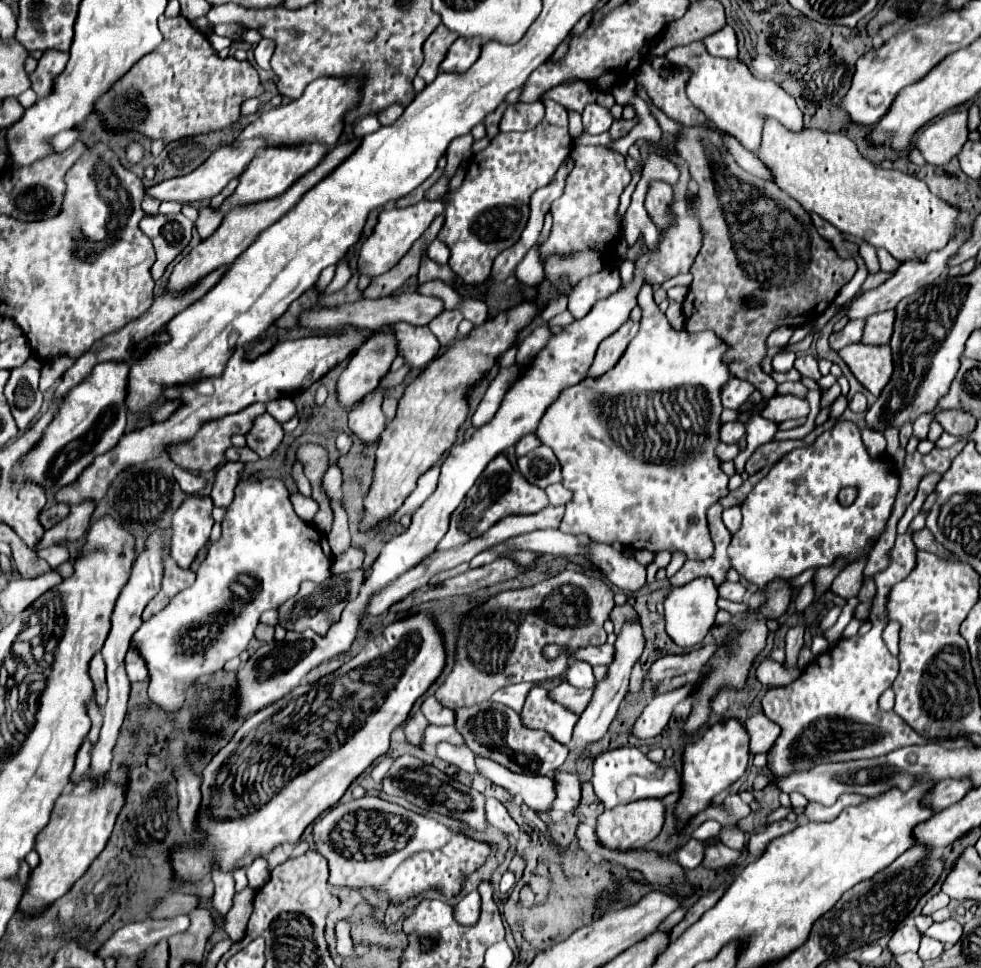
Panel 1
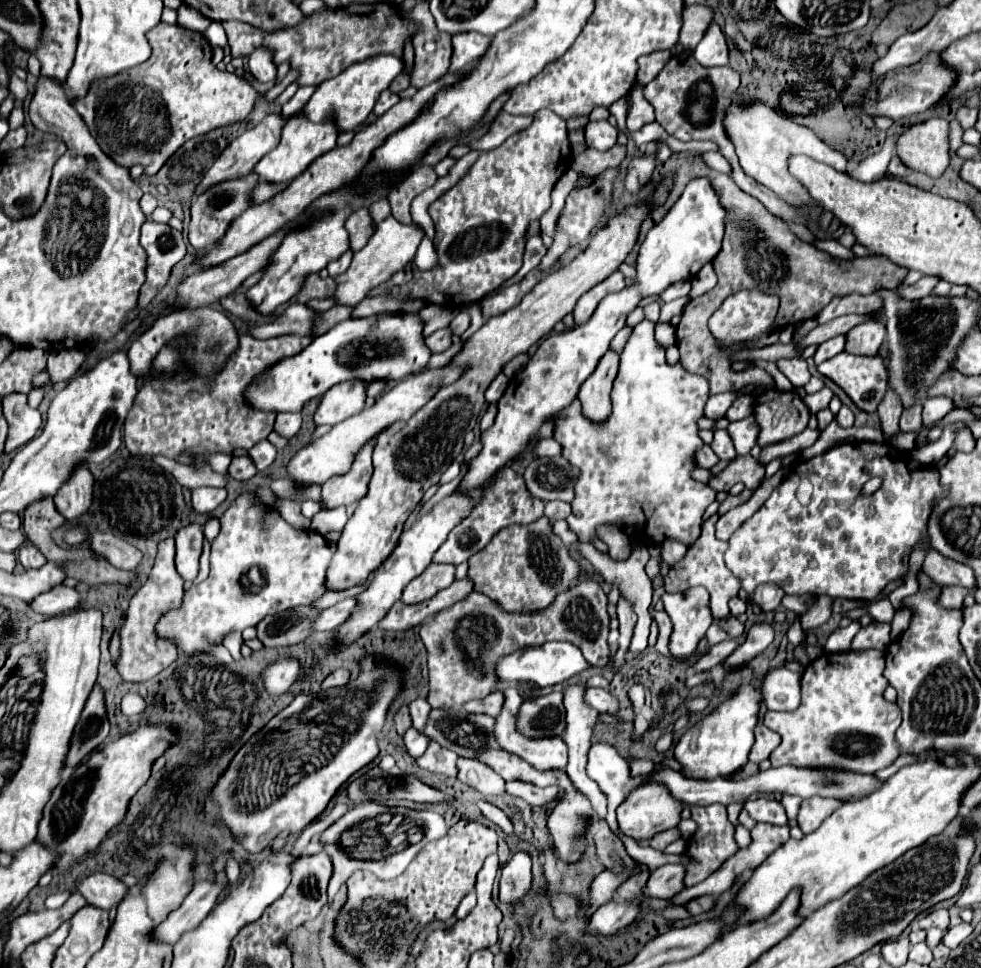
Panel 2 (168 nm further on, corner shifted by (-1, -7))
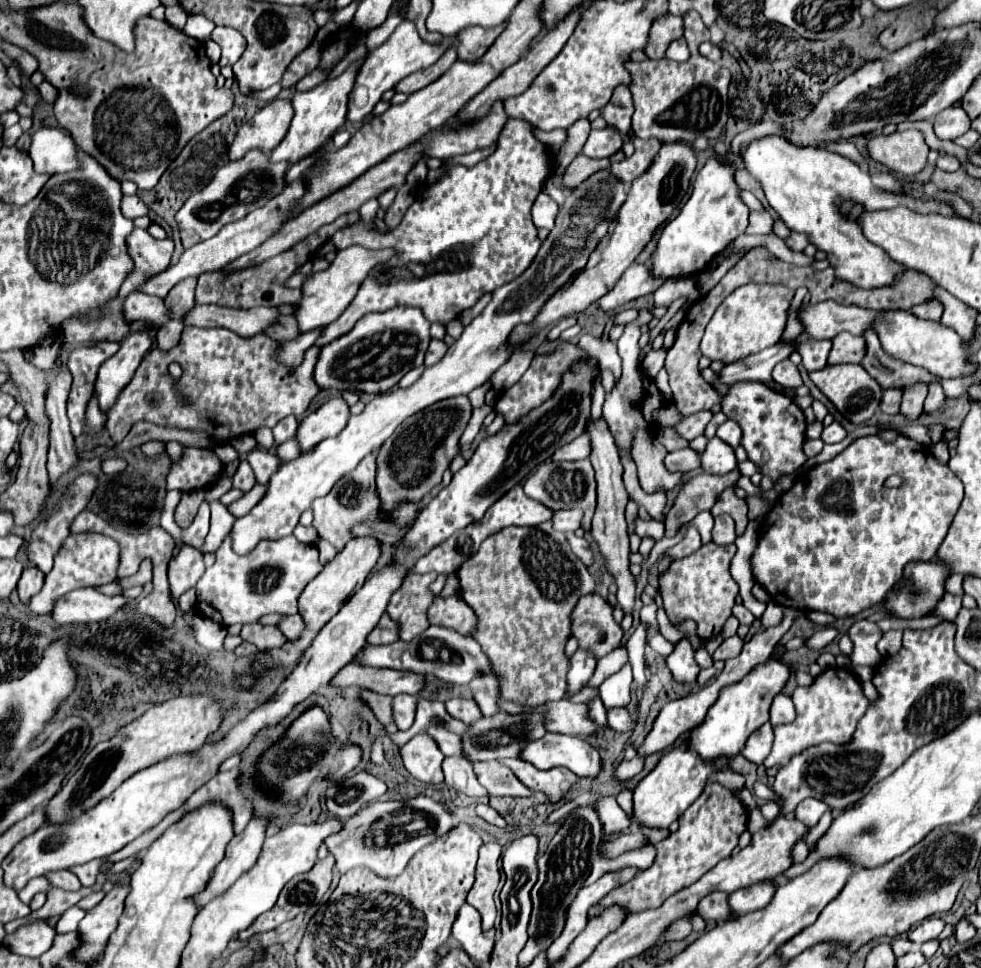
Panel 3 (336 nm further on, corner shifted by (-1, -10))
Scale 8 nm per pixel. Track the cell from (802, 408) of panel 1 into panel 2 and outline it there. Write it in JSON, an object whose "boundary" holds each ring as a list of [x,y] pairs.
{"boundary":[[[768,389],[756,397],[754,415],[760,425],[758,445],[766,447],[804,431],[808,427],[810,409],[796,391],[784,393],[778,389]]]}

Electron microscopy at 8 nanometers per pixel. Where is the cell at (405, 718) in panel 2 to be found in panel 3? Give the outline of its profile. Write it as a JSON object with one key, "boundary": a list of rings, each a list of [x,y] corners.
{"boundary":[[[362,690],[360,700],[366,702],[372,708],[372,712],[378,718],[380,724],[390,724],[392,722],[392,710],[390,710],[392,708],[392,698],[390,696],[380,696],[380,694]]]}

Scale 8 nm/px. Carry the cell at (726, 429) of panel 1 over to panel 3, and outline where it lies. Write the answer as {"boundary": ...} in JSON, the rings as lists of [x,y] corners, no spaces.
{"boundary":[[[716,436],[708,440],[706,450],[702,452],[702,470],[708,474],[728,474],[736,468],[736,456],[726,442],[718,440]]]}

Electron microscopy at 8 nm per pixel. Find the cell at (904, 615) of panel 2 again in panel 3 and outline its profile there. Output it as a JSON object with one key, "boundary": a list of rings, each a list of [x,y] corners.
{"boundary":[[[946,594],[940,602],[942,604],[938,606],[938,610],[934,614],[942,616],[944,620],[952,620],[962,608],[962,596],[956,596],[956,594]]]}

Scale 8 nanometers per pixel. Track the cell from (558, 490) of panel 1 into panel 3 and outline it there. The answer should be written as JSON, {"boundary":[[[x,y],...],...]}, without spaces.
{"boundary":[[[560,510],[552,518],[554,528],[560,530],[560,532],[574,532],[574,530],[578,530],[580,522],[582,522],[582,510]]]}

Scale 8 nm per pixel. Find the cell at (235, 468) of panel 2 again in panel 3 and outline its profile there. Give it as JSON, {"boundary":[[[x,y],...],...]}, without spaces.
{"boundary":[[[246,460],[240,462],[240,466],[238,466],[238,470],[236,470],[232,482],[234,482],[234,488],[238,488],[238,490],[242,490],[242,492],[252,490],[252,486],[256,484],[254,472],[252,472],[252,468],[250,468],[250,464],[248,464]]]}

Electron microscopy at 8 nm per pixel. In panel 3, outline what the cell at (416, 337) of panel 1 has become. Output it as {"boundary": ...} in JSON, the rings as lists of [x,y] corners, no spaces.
{"boundary":[[[398,306],[380,314],[366,314],[356,326],[322,348],[314,380],[326,390],[360,390],[368,394],[382,394],[394,388],[400,378],[416,366],[422,366],[430,344],[430,322],[422,310],[412,306]]]}

